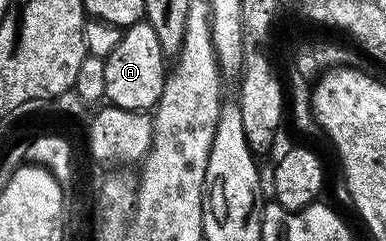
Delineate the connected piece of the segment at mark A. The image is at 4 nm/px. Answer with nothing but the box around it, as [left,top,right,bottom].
[103,20,167,111]

